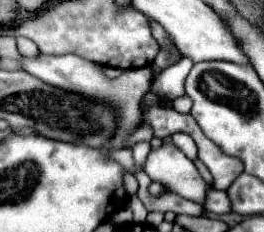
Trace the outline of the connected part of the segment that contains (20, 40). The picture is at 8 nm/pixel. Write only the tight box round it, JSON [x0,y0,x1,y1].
[16,37,39,57]

